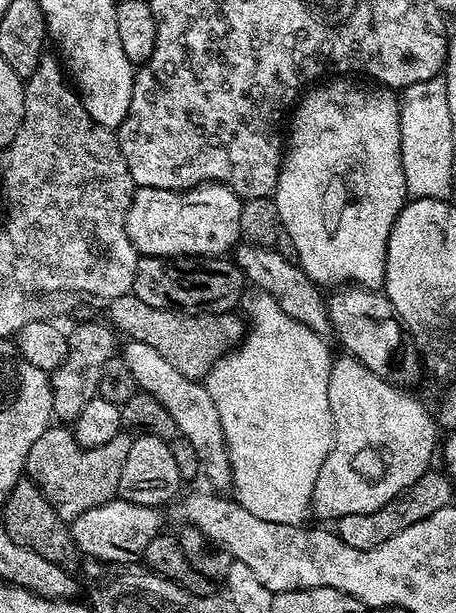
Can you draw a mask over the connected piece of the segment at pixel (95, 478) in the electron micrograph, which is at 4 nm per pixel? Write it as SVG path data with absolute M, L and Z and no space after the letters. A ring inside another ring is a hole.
M55 423L43 432L33 447L29 447L25 473L43 492L59 518L70 523L77 519L77 515L101 507L118 494L121 467L125 467L125 455L129 455L132 440L130 432L121 431L113 435L109 443L86 449L77 443L74 432L66 424Z

